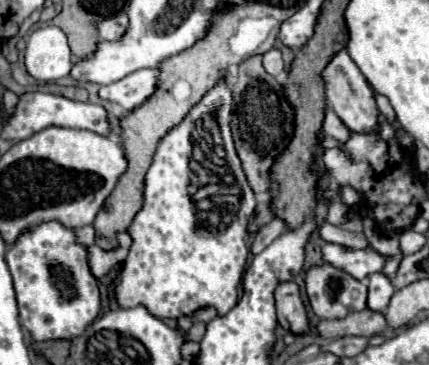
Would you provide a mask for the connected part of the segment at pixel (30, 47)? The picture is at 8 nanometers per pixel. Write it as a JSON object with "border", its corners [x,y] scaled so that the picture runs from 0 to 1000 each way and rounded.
{"border":[[[103,71],[70,93],[61,121],[61,186],[84,219],[126,225],[154,214],[168,181],[159,104],[135,71]]]}

